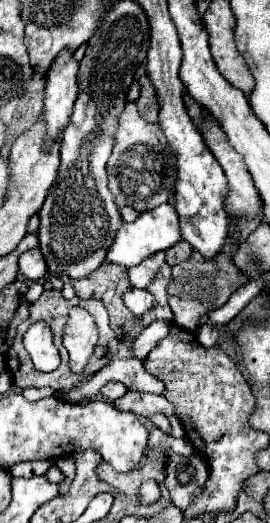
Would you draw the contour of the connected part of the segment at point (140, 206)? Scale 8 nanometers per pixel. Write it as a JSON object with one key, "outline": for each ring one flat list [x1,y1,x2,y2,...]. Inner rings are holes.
{"outline":[[130,101,120,115,116,145,108,161,108,187,114,193,116,205,130,205,136,211,150,211,174,197,176,187,176,155,168,145,160,125,148,123,134,101]]}

